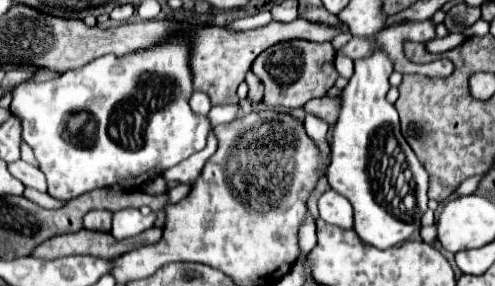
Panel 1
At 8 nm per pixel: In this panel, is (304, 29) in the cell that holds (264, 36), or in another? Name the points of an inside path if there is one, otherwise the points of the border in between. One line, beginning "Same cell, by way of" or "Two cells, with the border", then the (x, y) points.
Same cell, by way of (284, 31)

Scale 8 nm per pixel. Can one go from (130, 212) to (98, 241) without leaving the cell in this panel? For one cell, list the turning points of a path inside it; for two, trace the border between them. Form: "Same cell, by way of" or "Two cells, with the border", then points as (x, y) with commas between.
Two cells, with the border (111, 232), (111, 235), (121, 240), (140, 235), (143, 231), (154, 226)

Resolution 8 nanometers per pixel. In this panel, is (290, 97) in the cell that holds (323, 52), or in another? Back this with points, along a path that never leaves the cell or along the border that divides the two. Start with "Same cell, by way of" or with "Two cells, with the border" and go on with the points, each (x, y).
Same cell, by way of (297, 87)

